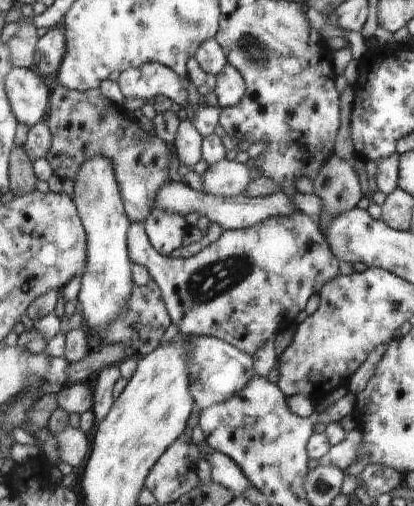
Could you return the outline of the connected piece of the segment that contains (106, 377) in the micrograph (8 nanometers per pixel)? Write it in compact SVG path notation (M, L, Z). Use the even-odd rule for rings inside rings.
M113 365L103 368L97 374L95 380L91 381L93 389L92 412L95 424L99 424L107 416L107 412L109 412L111 406L113 406L115 398L112 390L119 377L119 367L118 365Z

